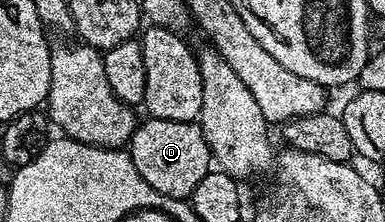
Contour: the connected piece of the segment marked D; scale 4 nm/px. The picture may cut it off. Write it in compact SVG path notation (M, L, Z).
M146 118L135 127L128 145L128 151L136 170L140 170L140 178L152 186L152 190L160 190L168 198L186 200L196 190L200 178L212 170L210 147L202 133L202 125L198 122L168 122Z

